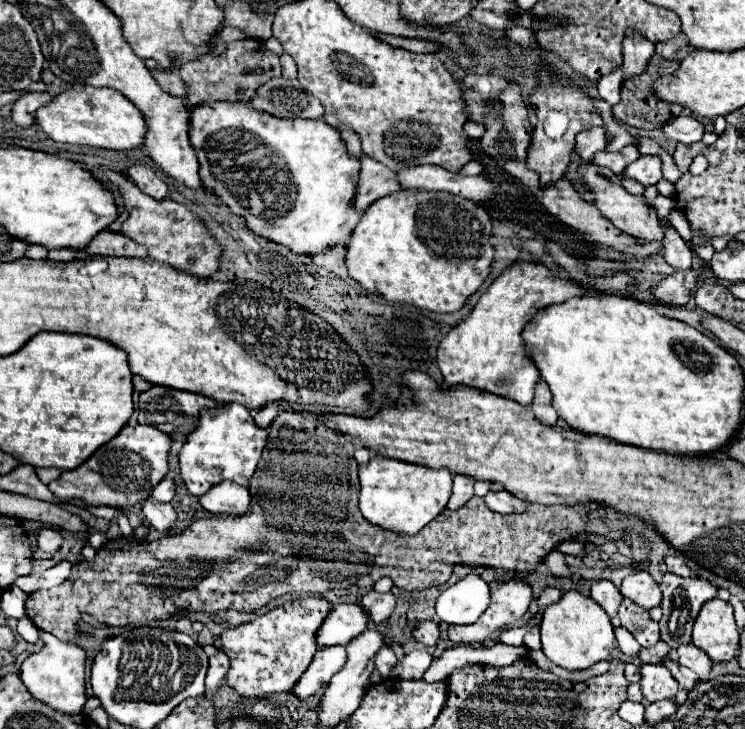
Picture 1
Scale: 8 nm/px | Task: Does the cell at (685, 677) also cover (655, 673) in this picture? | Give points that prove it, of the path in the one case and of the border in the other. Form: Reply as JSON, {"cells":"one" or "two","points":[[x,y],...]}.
{"cells":"two","points":[[662,663],[672,673],[672,676],[676,678],[677,683],[679,684],[679,689],[681,691]]}

